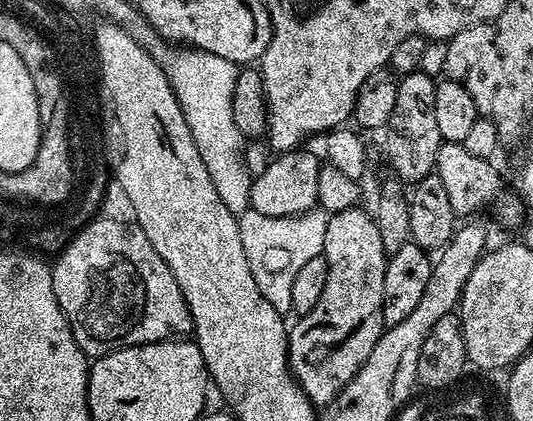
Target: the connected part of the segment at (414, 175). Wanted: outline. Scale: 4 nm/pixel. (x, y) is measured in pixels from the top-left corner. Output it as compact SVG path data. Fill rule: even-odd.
M414 70L398 79L397 104L393 116L389 116L385 134L388 134L387 160L395 169L394 177L403 184L416 184L435 169L439 148L444 143L441 132L437 132L437 116L433 113L436 97L436 79L424 70Z

